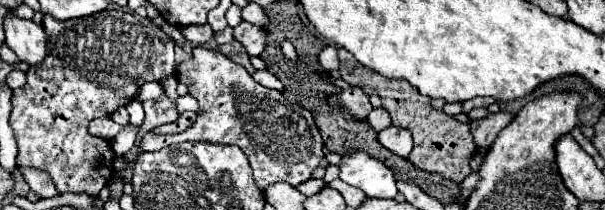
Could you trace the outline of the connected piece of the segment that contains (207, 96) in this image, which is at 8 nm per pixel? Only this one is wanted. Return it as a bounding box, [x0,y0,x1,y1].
[141,46,323,190]

